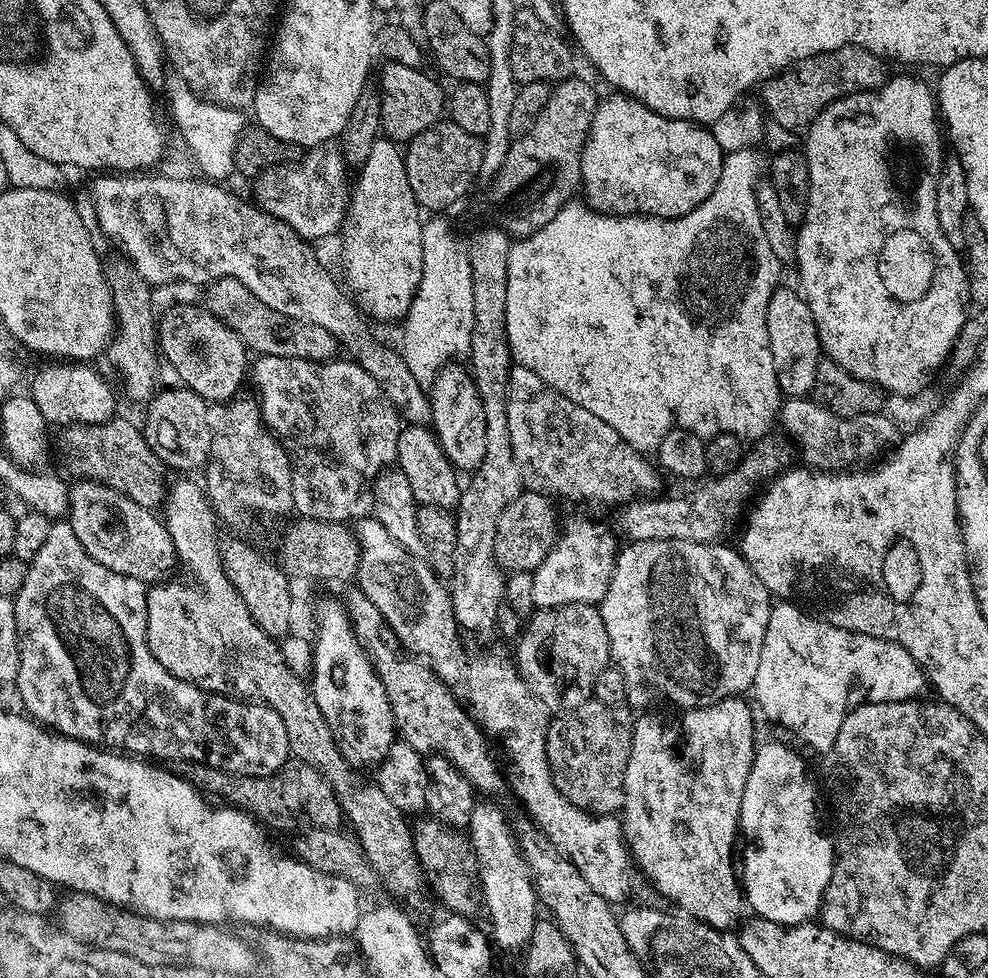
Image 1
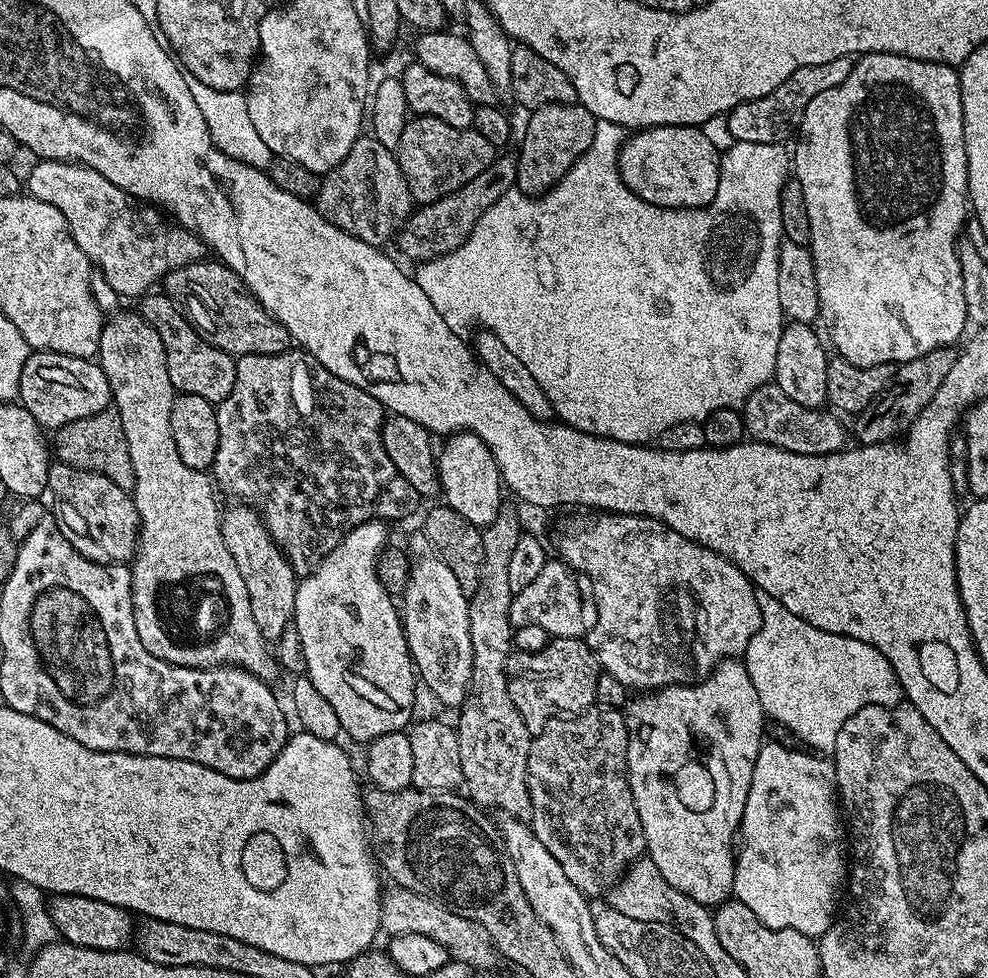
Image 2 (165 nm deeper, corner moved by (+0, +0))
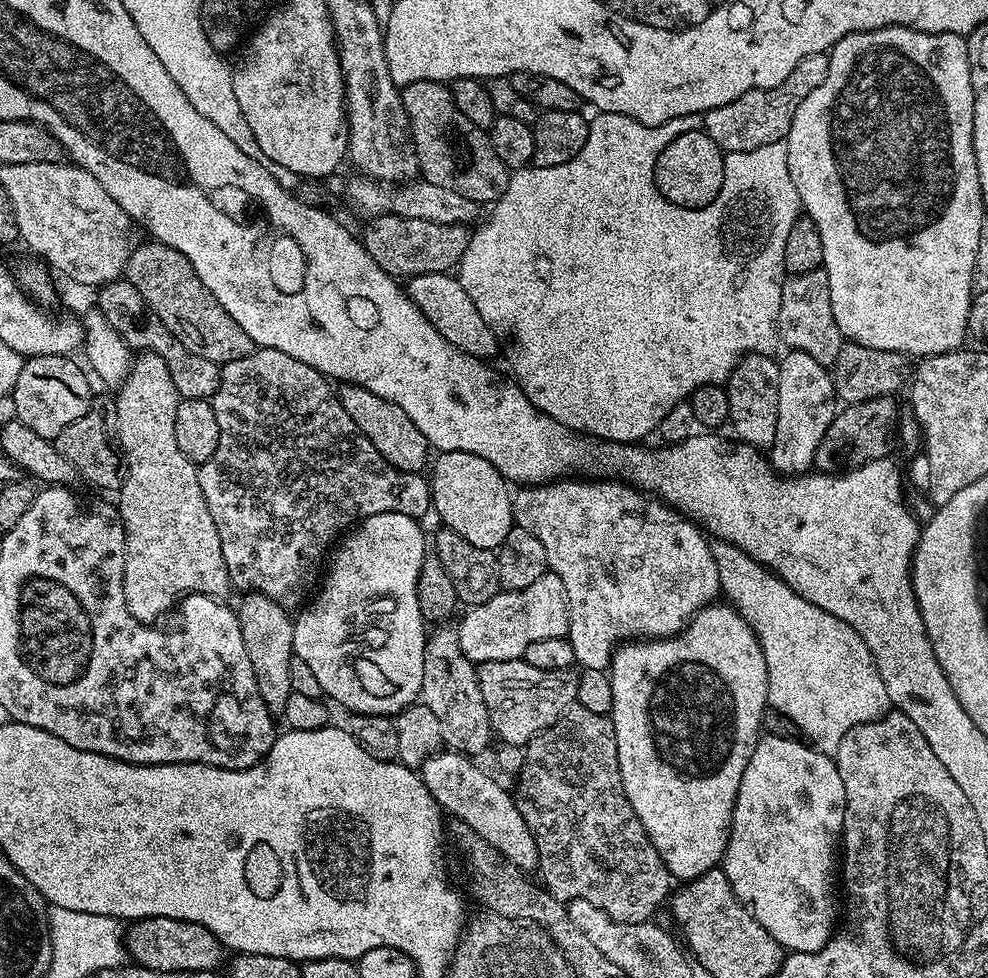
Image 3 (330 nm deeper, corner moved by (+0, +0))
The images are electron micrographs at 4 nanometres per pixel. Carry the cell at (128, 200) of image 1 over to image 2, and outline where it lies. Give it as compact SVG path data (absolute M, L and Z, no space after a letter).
M40 160L36 162L36 165L28 172L28 180L26 176L26 192L27 195L38 198L42 202L50 202L50 206L57 208L62 214L62 218L66 218L66 226L70 230L74 242L78 242L78 246L88 255L88 259L92 261L93 265L104 272L105 280L114 288L120 298L126 298L126 296L139 298L145 295L149 290L155 289L157 285L163 281L164 277L167 276L169 272L173 272L175 268L192 264L194 261L205 257L206 249L200 237L194 235L188 229L180 227L180 225L175 222L169 222L161 209L151 204L143 202L138 203L129 192L124 192L118 186L111 184L106 178L102 178L102 174L98 174L98 170L88 168L86 165L79 162L69 162L66 160Z

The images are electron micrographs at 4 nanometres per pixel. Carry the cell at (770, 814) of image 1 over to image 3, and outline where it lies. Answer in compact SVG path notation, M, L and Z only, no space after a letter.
M765 735L763 738L756 741L756 749L754 754L750 758L750 762L746 762L746 770L742 774L742 782L738 786L738 798L736 799L736 805L732 811L732 830L728 833L728 848L724 852L724 859L722 861L722 867L726 878L730 882L730 886L734 890L736 898L743 902L744 907L751 912L752 917L759 922L760 925L768 931L768 933L774 937L784 947L788 952L817 952L822 950L822 946L826 946L829 940L832 939L834 935L834 929L838 924L838 912L836 916L836 888L838 892L838 849L842 844L842 837L844 834L844 815L846 814L846 789L842 787L842 774L838 774L836 769L835 759L831 756L823 756L821 752L817 752L815 748L809 746L803 739L795 738L796 740L791 740L788 736L768 736Z

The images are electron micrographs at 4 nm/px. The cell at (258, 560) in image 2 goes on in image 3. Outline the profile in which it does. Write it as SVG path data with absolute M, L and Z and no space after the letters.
M249 592L243 599L238 607L242 642L246 642L250 666L254 666L258 694L262 694L262 702L266 702L273 714L280 714L287 710L288 699L294 696L290 682L290 662L294 658L294 620L289 609L261 596L259 592Z

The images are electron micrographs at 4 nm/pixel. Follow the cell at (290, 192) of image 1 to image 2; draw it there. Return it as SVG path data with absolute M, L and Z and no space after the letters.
M371 134L359 136L350 154L346 154L346 158L342 158L342 162L321 179L320 192L315 196L314 203L316 209L334 226L354 238L362 238L362 242L377 246L384 246L388 239L391 241L397 235L398 225L402 220L400 215L403 212L403 216L411 213L414 208L412 192L408 189L406 178L398 166L395 151L382 146L382 142L378 142Z

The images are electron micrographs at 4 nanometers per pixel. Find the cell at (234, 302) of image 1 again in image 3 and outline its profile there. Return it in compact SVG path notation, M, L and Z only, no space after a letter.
M137 243L124 267L123 279L138 289L144 305L162 318L166 330L170 330L186 350L202 354L202 358L210 358L210 362L221 366L249 356L254 350L250 334L246 334L246 330L242 330L242 326L222 310L218 298L202 286L202 278L194 274L192 263L170 246L147 243Z

